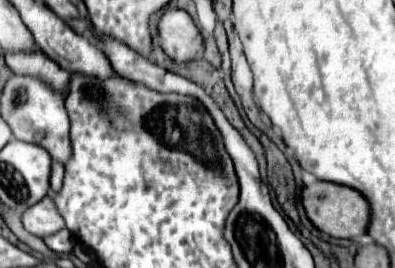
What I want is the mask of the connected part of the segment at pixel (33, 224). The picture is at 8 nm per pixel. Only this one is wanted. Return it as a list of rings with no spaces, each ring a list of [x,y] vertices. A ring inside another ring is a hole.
[[[48,196],[22,214],[22,224],[30,234],[34,234],[38,238],[46,238],[64,228],[62,216],[58,214],[54,200],[50,200]]]

